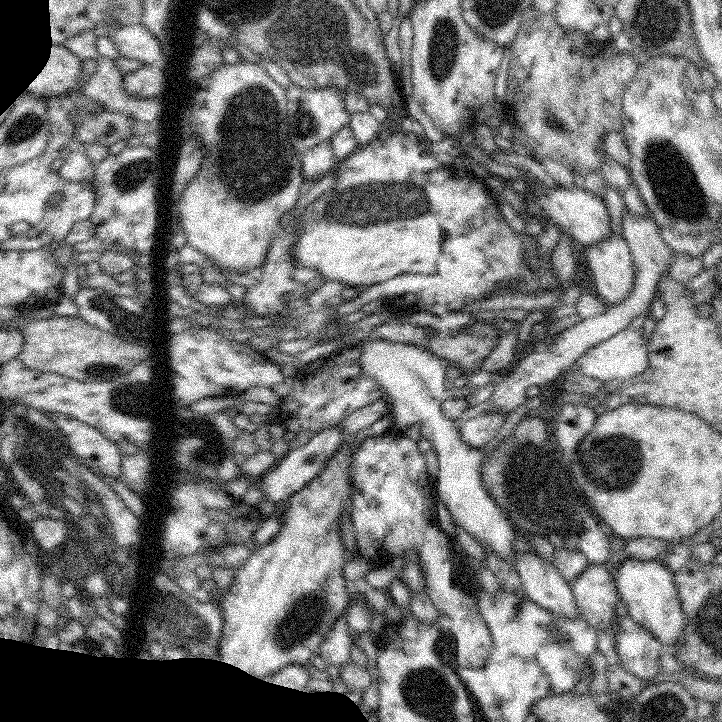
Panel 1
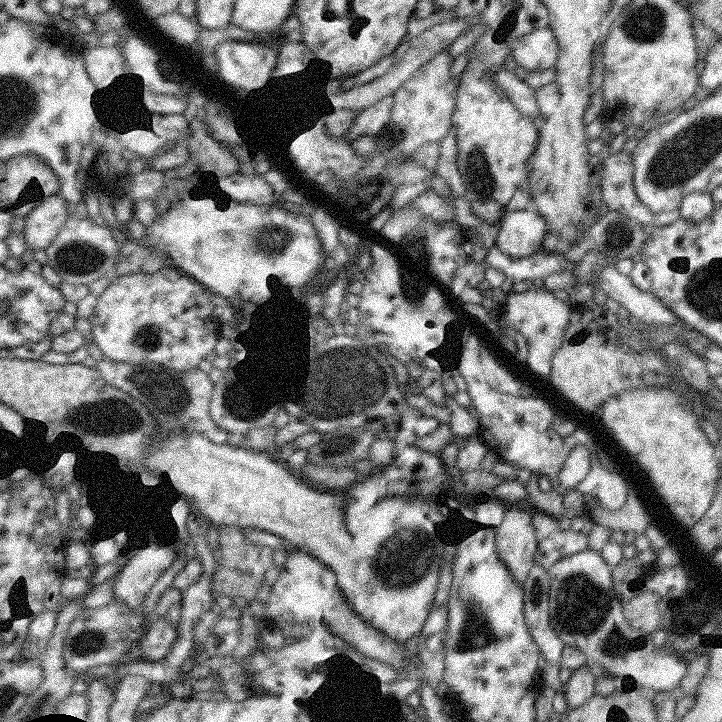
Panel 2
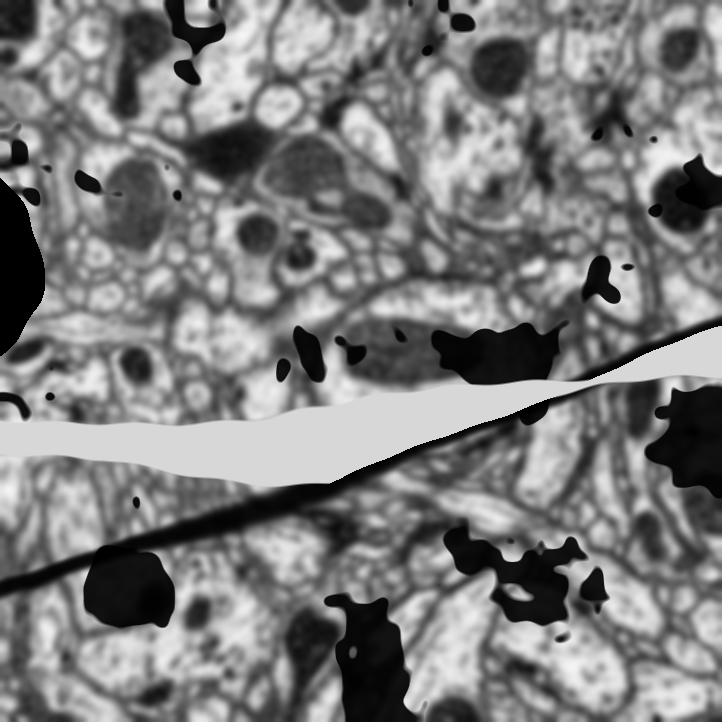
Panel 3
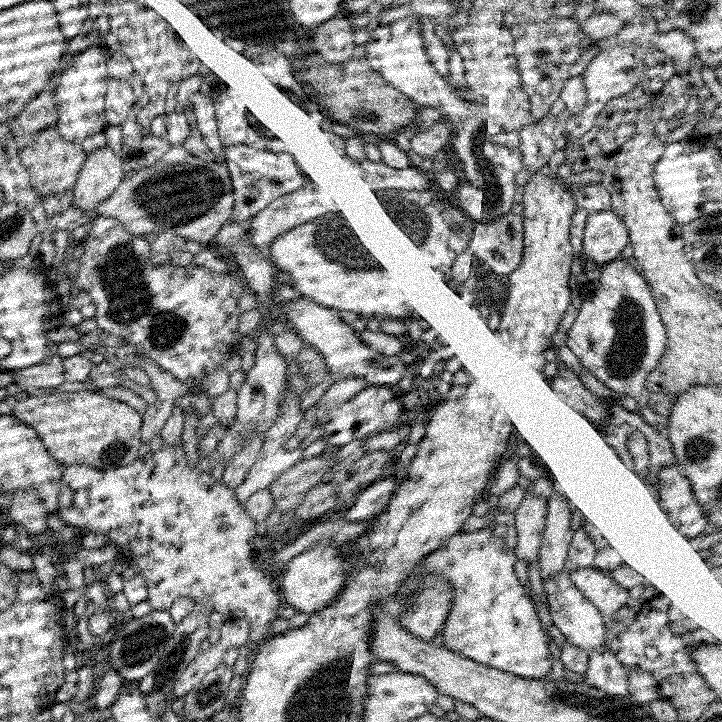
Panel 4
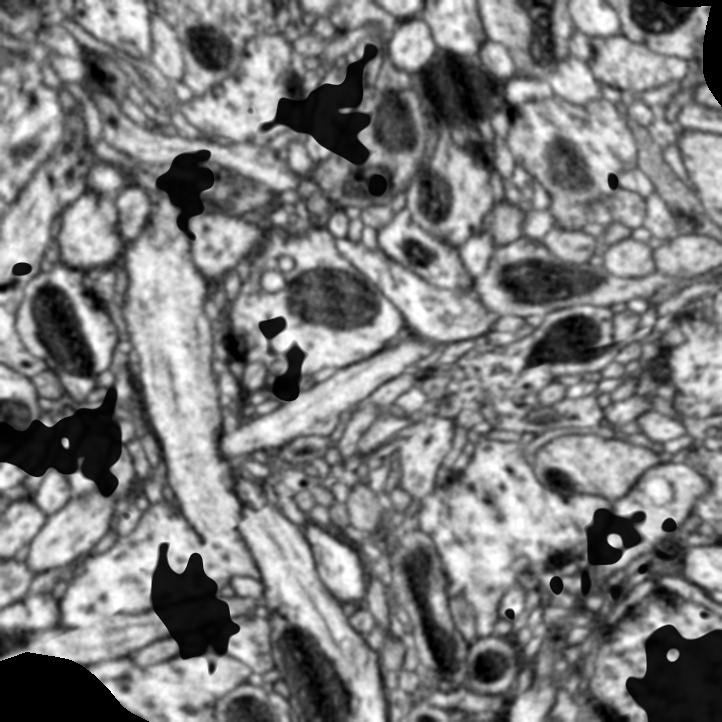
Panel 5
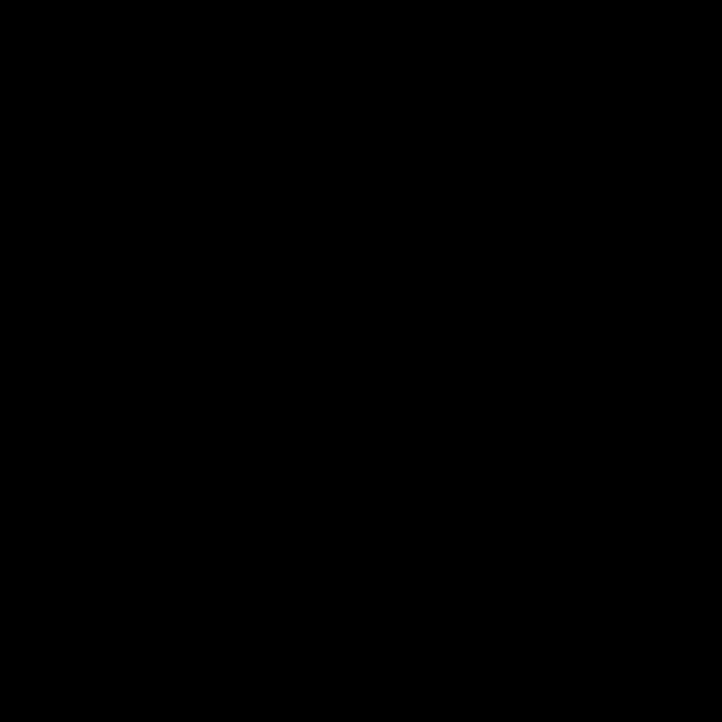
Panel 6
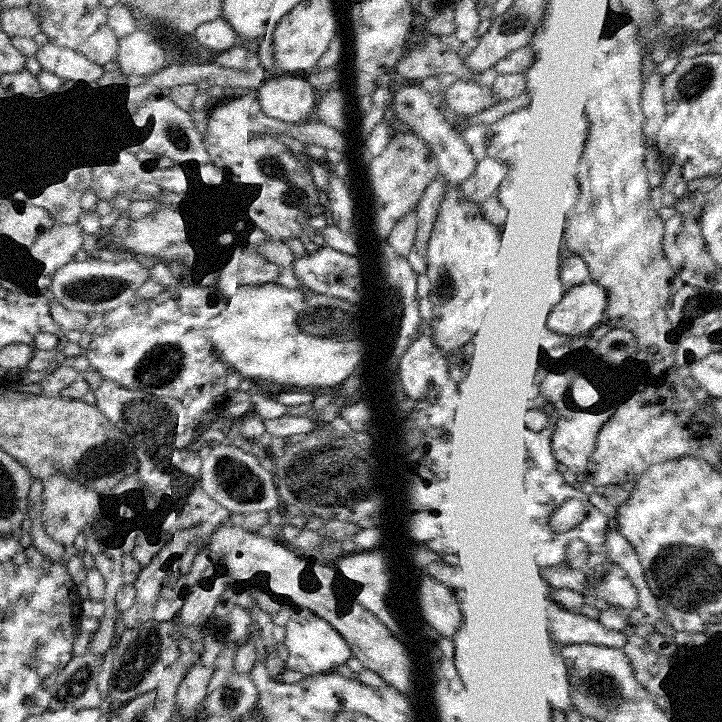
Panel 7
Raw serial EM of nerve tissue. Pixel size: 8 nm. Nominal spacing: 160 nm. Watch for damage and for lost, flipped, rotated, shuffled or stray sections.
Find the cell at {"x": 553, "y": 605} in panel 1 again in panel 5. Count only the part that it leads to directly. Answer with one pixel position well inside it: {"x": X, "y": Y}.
{"x": 11, "y": 581}

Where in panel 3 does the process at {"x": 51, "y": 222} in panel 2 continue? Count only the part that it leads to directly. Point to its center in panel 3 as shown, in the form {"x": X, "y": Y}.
{"x": 105, "y": 298}

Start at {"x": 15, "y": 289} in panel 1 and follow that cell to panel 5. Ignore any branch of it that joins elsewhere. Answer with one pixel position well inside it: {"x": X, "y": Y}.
{"x": 620, "y": 413}

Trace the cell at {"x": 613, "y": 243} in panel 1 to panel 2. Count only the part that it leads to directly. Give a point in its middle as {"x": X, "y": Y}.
{"x": 521, "y": 234}

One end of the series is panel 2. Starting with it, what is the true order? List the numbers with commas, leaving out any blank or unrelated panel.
2, 7, 4, 5, 3, 1

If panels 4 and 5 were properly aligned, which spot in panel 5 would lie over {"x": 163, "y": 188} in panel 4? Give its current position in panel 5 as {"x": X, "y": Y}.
{"x": 545, "y": 279}

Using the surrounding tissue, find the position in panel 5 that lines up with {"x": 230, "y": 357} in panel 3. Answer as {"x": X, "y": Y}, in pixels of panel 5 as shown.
{"x": 455, "y": 320}

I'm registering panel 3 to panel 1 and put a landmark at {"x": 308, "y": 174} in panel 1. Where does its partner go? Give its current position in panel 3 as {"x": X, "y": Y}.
{"x": 338, "y": 305}

